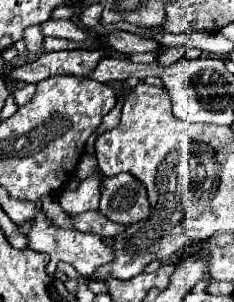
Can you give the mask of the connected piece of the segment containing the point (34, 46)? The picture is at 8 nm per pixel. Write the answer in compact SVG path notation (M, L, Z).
M38 25L28 27L28 29L24 31L26 51L28 51L30 55L38 55L38 53L40 53L40 49L42 49L42 39L44 39L44 35L42 35L42 31L38 29Z

